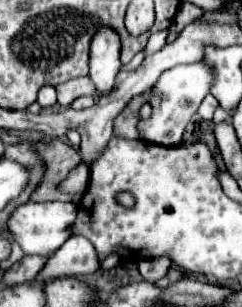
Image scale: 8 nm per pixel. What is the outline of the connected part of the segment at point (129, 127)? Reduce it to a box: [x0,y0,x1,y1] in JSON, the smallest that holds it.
[114,89,152,139]

